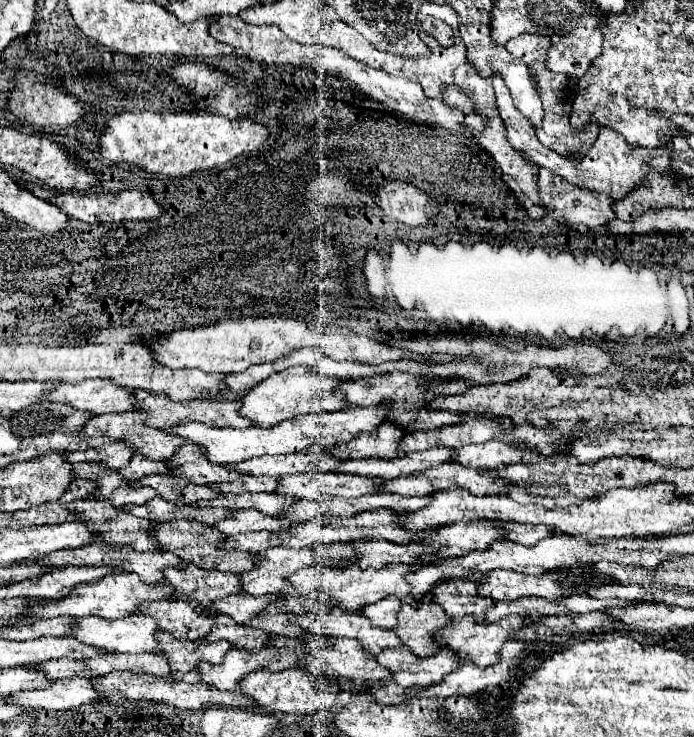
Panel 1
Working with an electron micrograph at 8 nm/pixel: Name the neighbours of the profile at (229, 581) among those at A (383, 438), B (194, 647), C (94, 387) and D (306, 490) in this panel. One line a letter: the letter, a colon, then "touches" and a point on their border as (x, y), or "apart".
A: apart
B: apart
C: apart
D: apart

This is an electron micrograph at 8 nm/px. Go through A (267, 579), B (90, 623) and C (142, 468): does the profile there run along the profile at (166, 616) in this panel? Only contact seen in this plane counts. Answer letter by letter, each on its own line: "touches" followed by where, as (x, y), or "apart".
A: apart
B: touches (150, 616)
C: apart

